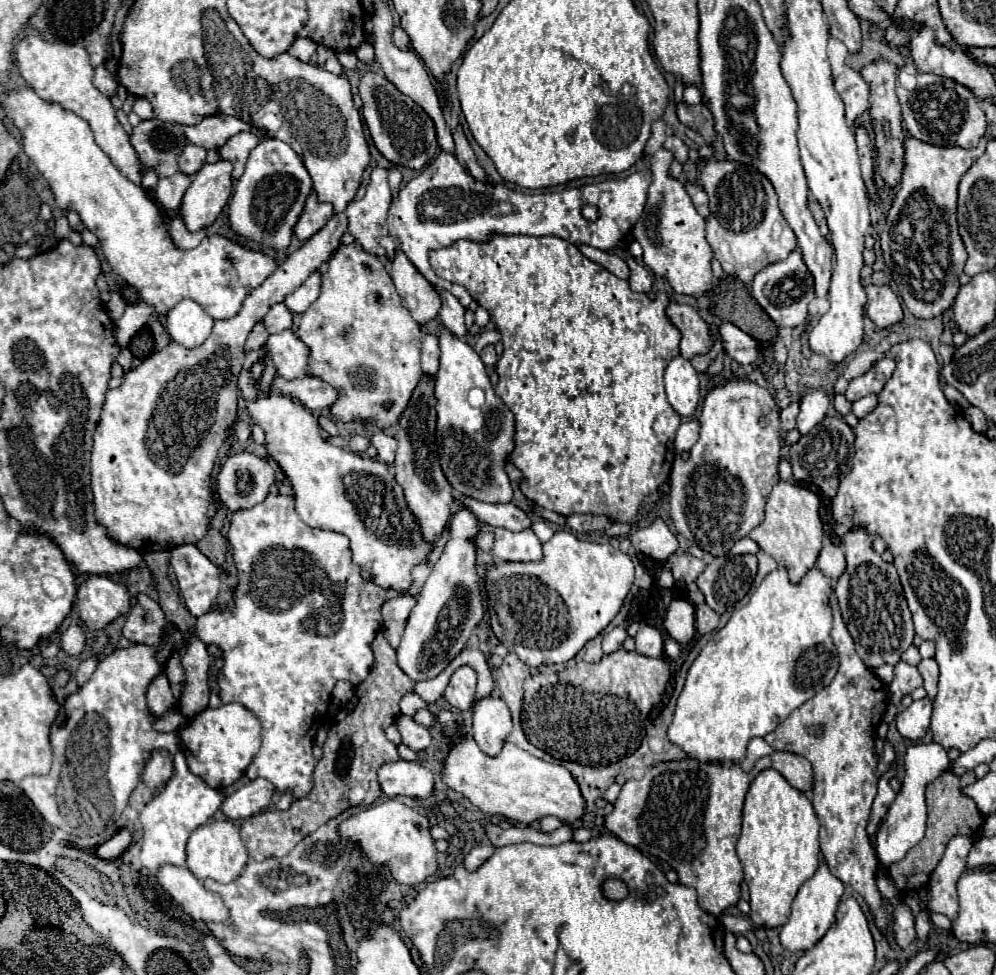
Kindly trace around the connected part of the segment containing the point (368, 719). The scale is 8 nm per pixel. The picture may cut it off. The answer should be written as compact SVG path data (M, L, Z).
M378 632L378 636L374 638L372 650L374 666L370 668L368 678L356 686L352 700L336 714L336 720L328 732L328 738L322 746L324 754L318 760L312 776L312 790L306 796L296 798L288 810L258 812L242 822L240 836L252 860L282 858L302 838L306 838L350 806L370 806L382 796L378 784L378 768L386 762L398 762L400 758L398 748L386 738L386 728L394 724L396 716L400 714L398 702L408 690L414 688L414 682L398 668L396 652L386 642L382 632Z

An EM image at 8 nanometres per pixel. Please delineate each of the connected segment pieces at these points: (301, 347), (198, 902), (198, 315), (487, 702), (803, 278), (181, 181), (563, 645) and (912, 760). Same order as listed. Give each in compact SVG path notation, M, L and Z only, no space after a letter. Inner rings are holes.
M292 330L272 334L266 346L270 348L276 370L282 378L294 380L294 378L308 376L306 366L308 366L310 350L306 350L306 344Z
M160 866L158 884L188 912L194 920L232 924L230 912L216 892L210 892L186 866Z
M182 300L166 314L164 326L180 346L198 348L210 336L214 320L194 300Z
M488 696L474 704L472 736L484 754L500 754L502 742L512 732L512 718L502 698Z
M794 250L786 260L760 270L752 280L752 296L766 310L766 314L774 320L778 328L794 328L802 324L808 316L808 304L814 298L814 280L802 260L800 250Z
M176 172L174 176L170 178L162 178L154 190L154 198L156 202L166 208L166 210L174 210L180 206L182 202L182 196L184 192L188 190L192 182L192 176L190 174L182 174L182 172Z
M560 530L544 542L542 562L502 562L488 568L490 626L526 666L562 664L614 620L632 582L634 564L628 554L610 544L576 540L570 532Z
M936 742L916 744L916 746L908 748L906 758L904 758L906 776L902 782L902 790L896 794L896 800L890 804L888 814L884 818L884 824L878 830L876 856L878 856L878 862L882 866L890 866L890 864L902 860L906 856L906 852L912 846L916 846L918 840L922 840L924 828L926 828L926 804L924 804L926 784L932 782L934 778L938 778L948 768L948 764L950 764L950 760L946 756L946 750Z

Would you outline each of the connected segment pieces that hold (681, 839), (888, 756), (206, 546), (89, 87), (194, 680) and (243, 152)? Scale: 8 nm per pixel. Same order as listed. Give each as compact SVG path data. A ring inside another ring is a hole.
M792 752L768 754L754 764L752 772L744 772L740 764L726 766L720 762L698 762L696 758L662 762L650 766L640 780L628 780L622 786L614 812L606 816L604 826L622 842L668 862L676 870L678 882L698 892L700 908L720 916L740 900L742 866L734 846L740 838L746 790L764 768L776 768L802 792L812 788L810 762Z
M886 740L886 744L884 744L884 752L882 752L882 760L880 760L880 764L878 764L878 770L876 770L876 774L878 774L878 776L880 776L880 774L884 774L884 772L888 770L890 762L894 760L894 756L896 756L896 752L894 752L894 746L892 746L892 742L888 742L888 740Z
M216 510L212 518L212 526L206 532L206 536L198 542L198 550L204 552L204 556L214 564L224 564L226 560L226 538L220 534L220 528L226 522L226 510Z
M28 36L24 38L16 50L14 58L18 62L18 70L24 76L24 80L32 86L32 90L46 102L60 104L64 110L74 112L76 116L84 118L94 132L96 144L108 154L112 164L136 186L142 184L142 166L138 162L138 154L134 154L134 146L130 146L130 136L122 128L122 124L116 118L116 110L110 104L110 98L100 94L94 84L94 68L90 64L89 55L83 46L83 40L64 44L64 42L46 42L40 36Z
M138 594L138 610L130 610L124 630L122 634L134 642L134 644L146 644L146 646L158 646L158 662L166 664L174 654L182 654L182 668L186 674L184 680L184 688L182 688L182 696L178 700L178 710L182 716L192 718L196 716L200 710L204 710L208 706L208 684L206 684L206 672L208 672L208 664L210 664L210 656L206 650L206 644L196 636L196 634L184 634L180 632L162 612L160 604L152 598L148 598L146 594Z
M240 132L240 134L232 136L224 146L220 146L220 156L234 164L232 176L236 180L242 176L246 158L248 158L250 150L254 150L254 146L258 146L258 142L260 142L258 134L254 134L254 132Z

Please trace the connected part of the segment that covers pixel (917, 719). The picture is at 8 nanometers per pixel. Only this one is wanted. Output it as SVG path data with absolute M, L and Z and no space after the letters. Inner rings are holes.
M928 696L922 700L914 700L904 712L896 716L896 728L908 740L922 740L930 728L930 716L932 700Z

